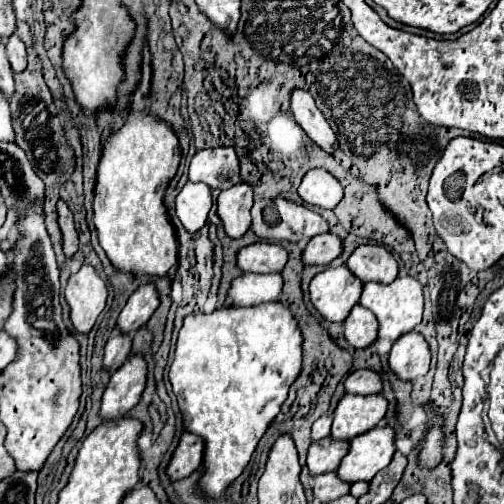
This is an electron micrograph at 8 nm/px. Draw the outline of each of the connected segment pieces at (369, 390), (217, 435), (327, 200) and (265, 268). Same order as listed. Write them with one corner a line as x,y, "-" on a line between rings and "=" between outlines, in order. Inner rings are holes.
355,370
345,378
347,394
379,394
381,388
381,376
375,370
=
279,300
245,308
223,306
213,310
211,314
185,316
177,338
175,358
169,368
169,382
173,386
173,394
177,396
185,430
205,440
205,472
199,480
201,490
205,490
205,498
223,496
227,486
245,470
259,440
275,420
281,404
287,400
291,384
301,372
301,346
303,336
299,324
289,308
285,308
285,304
279,304
=
315,168
305,174
299,186
299,196
311,206
335,208
343,200
345,194
339,180
331,172
=
255,242
237,254
237,264
243,272
281,272
287,264
287,250
273,242

